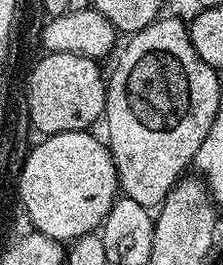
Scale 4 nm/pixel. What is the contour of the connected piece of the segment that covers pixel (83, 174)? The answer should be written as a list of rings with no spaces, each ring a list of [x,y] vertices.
[[[87,130],[49,135],[27,152],[18,176],[20,203],[39,234],[61,241],[91,235],[103,227],[116,203],[120,182],[112,153],[103,138],[95,139],[92,134]]]

